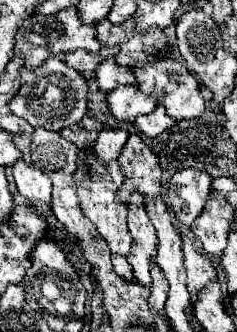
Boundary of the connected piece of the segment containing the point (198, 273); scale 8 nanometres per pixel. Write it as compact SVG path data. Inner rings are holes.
M183 237L183 253L185 253L185 269L187 269L187 289L191 293L191 299L195 301L197 291L205 287L209 281L217 279L217 271L211 265L209 257L201 255L195 245Z

